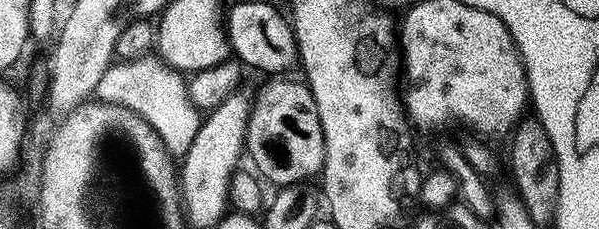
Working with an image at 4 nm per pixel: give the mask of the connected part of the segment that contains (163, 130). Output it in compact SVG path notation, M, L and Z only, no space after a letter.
M157 56L114 61L107 72L103 72L95 98L138 114L173 156L184 156L189 151L203 121L202 115L191 104L186 79Z

